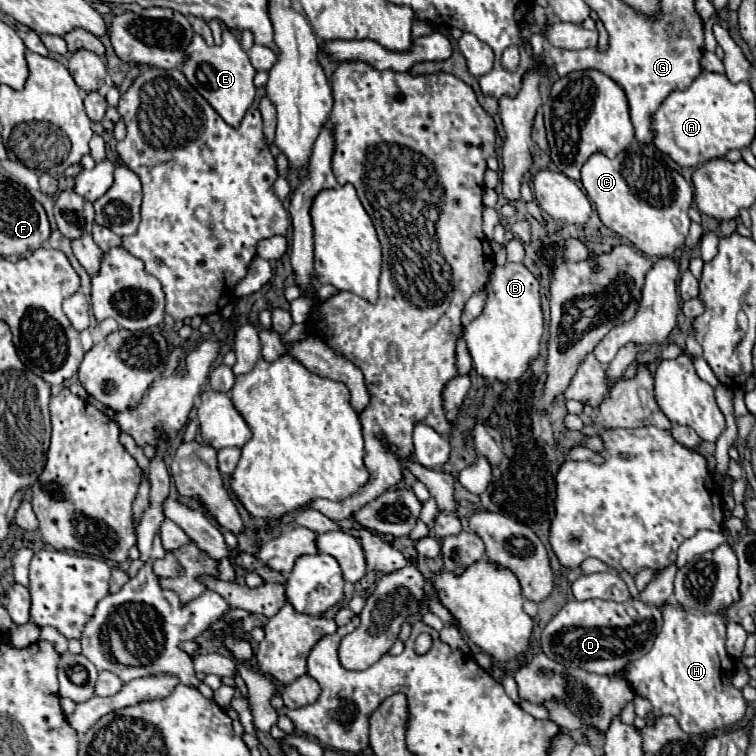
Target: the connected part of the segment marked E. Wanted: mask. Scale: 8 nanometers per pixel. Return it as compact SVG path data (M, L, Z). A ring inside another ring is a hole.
M224 29L222 45L208 45L202 35L194 35L190 43L190 59L182 65L182 73L230 127L238 127L242 123L242 117L246 115L248 107L256 97L256 69L252 67L246 51L242 49L236 33Z

